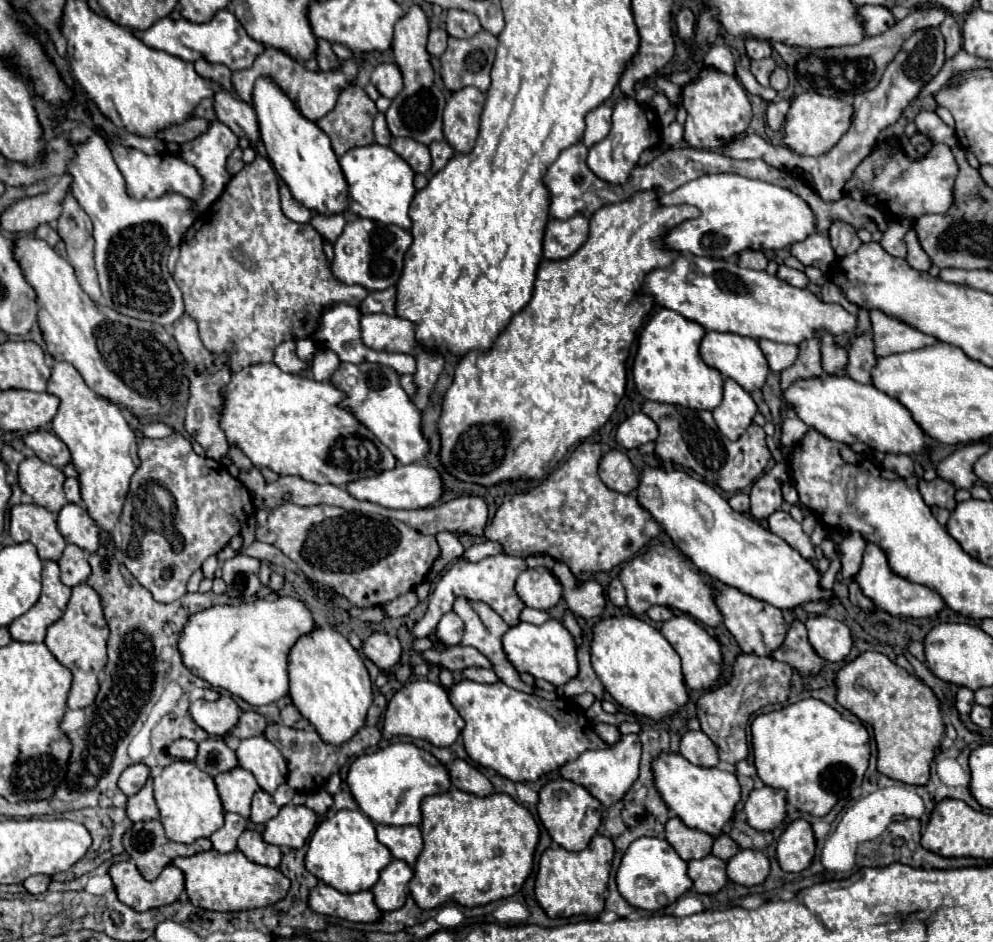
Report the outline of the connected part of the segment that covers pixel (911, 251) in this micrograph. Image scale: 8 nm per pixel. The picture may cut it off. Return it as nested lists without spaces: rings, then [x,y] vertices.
[[[913,230],[907,232],[905,236],[905,242],[907,242],[907,262],[913,270],[919,270],[919,272],[927,272],[929,266],[931,266],[931,260],[929,256],[923,252],[923,248],[919,248],[919,242],[917,242],[917,236]]]

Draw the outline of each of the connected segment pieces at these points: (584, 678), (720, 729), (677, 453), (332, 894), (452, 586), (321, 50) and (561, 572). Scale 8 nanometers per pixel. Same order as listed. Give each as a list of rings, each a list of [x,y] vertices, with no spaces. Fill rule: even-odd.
[[[583,634],[583,644],[577,652],[577,660],[579,660],[579,674],[575,680],[567,682],[561,690],[565,696],[577,696],[577,694],[583,694],[583,692],[591,692],[597,700],[603,700],[603,692],[605,692],[605,686],[601,684],[601,680],[597,678],[593,666],[591,666],[591,642],[589,638]]]
[[[741,654],[733,668],[735,668],[735,676],[731,678],[731,682],[721,684],[719,688],[713,688],[699,698],[697,714],[699,714],[701,730],[715,742],[719,750],[719,760],[735,766],[737,762],[749,756],[745,730],[751,714],[759,712],[763,706],[783,704],[787,700],[793,668],[773,658],[761,658],[755,654]]]
[[[645,400],[643,412],[659,428],[655,454],[663,464],[689,468],[699,476],[703,476],[709,484],[715,484],[725,492],[737,492],[753,484],[753,480],[757,480],[765,472],[765,466],[771,460],[771,452],[765,444],[765,432],[757,424],[751,424],[739,440],[729,442],[725,436],[719,434],[713,414],[707,410],[697,412],[697,410],[681,408],[677,404],[661,404],[653,400]]]
[[[319,882],[311,894],[309,904],[315,912],[335,918],[345,918],[351,922],[375,922],[381,916],[381,910],[375,904],[373,892],[343,894],[323,882]]]
[[[497,554],[497,556],[487,556],[479,562],[469,562],[465,558],[459,558],[447,572],[443,572],[441,580],[435,584],[435,590],[431,594],[431,600],[429,600],[429,608],[427,608],[427,614],[415,624],[413,628],[413,636],[415,638],[423,638],[427,634],[431,634],[435,630],[435,624],[439,622],[439,618],[445,614],[445,612],[451,612],[453,610],[453,602],[455,598],[463,596],[467,600],[481,600],[485,604],[489,604],[509,626],[515,626],[519,624],[519,614],[521,610],[525,608],[523,600],[519,598],[519,594],[515,592],[515,580],[517,576],[525,570],[525,562],[523,558],[513,558],[509,554]]]
[[[319,40],[319,48],[317,48],[317,62],[319,62],[319,68],[323,72],[327,70],[339,70],[343,66],[343,60],[339,60],[335,56],[335,52],[331,50],[331,44],[327,40]]]
[[[555,562],[553,574],[559,578],[563,586],[565,602],[577,616],[591,618],[591,620],[603,616],[605,594],[603,594],[603,586],[597,580],[581,582],[577,576],[569,572],[569,568],[563,568],[563,562]]]

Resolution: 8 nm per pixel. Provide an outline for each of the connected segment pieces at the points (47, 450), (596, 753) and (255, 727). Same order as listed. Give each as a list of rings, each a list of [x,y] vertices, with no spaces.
[[[35,430],[35,432],[29,432],[23,442],[43,460],[43,462],[49,462],[57,468],[63,468],[71,462],[71,452],[69,448],[53,434],[53,432],[47,432],[47,430]]]
[[[627,734],[621,736],[621,740],[605,750],[587,750],[583,756],[579,756],[573,762],[563,764],[559,768],[559,774],[565,780],[571,780],[583,788],[587,788],[603,806],[611,806],[619,802],[627,790],[633,786],[633,782],[639,776],[639,760],[641,760],[641,744],[637,734]]]
[[[243,712],[239,718],[239,724],[233,728],[231,736],[235,738],[253,738],[253,736],[263,736],[267,728],[267,718],[259,712]]]

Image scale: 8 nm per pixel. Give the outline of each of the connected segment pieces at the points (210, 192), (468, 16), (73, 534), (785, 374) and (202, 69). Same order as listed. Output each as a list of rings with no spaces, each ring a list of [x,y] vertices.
[[[211,120],[209,122],[209,130],[205,134],[201,134],[199,138],[195,138],[193,142],[185,142],[179,146],[179,152],[177,156],[189,164],[193,164],[199,172],[199,176],[203,178],[203,192],[197,200],[193,200],[193,210],[199,214],[199,212],[205,212],[221,194],[223,194],[223,188],[227,186],[231,174],[227,170],[227,158],[231,156],[233,148],[239,144],[239,138],[237,134],[227,128],[223,122],[219,120]]]
[[[449,10],[447,14],[447,32],[453,38],[473,38],[481,32],[481,22],[475,14],[465,10]]]
[[[65,504],[57,516],[57,526],[69,544],[87,552],[97,552],[101,546],[101,532],[89,512],[79,504]]]
[[[809,340],[809,342],[803,342],[799,348],[801,348],[799,360],[791,368],[785,368],[781,372],[781,392],[785,392],[797,380],[817,378],[817,376],[823,374],[819,342],[817,340]]]
[[[197,60],[195,62],[195,72],[207,80],[213,80],[217,82],[223,90],[231,92],[233,90],[233,84],[231,84],[231,70],[223,64],[211,64],[207,60]]]

